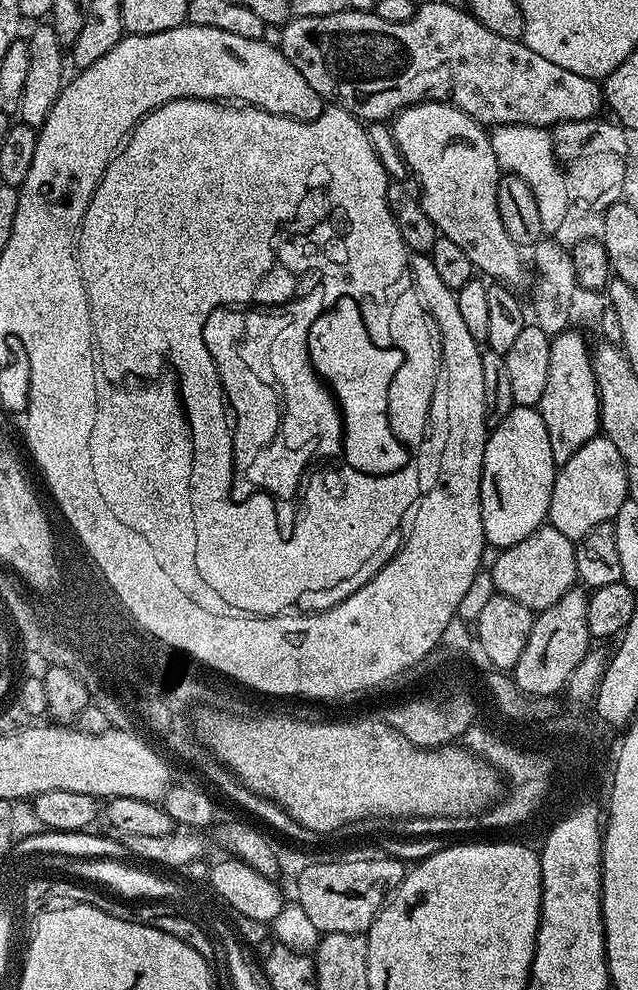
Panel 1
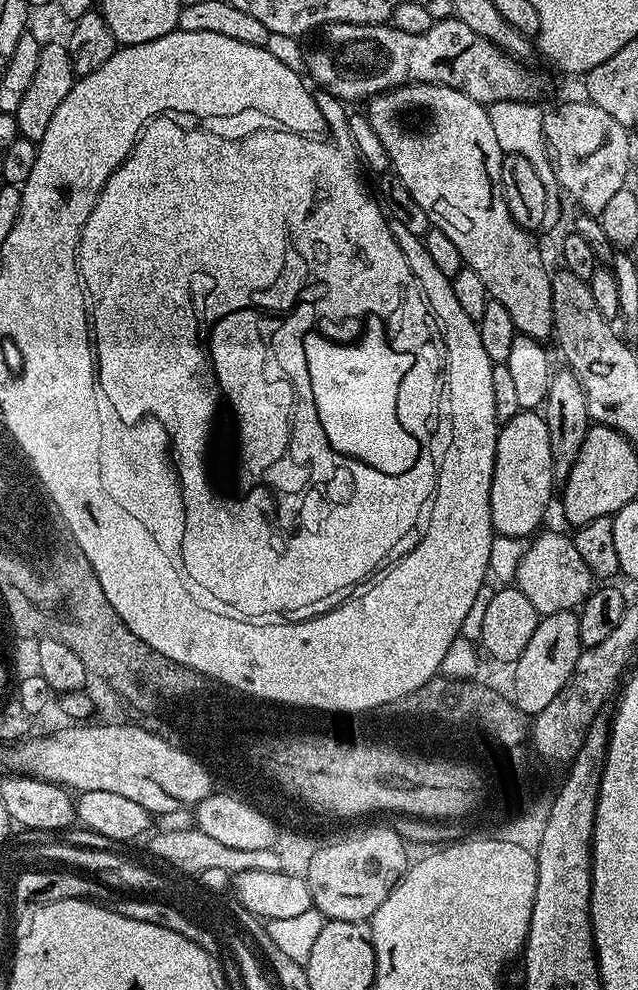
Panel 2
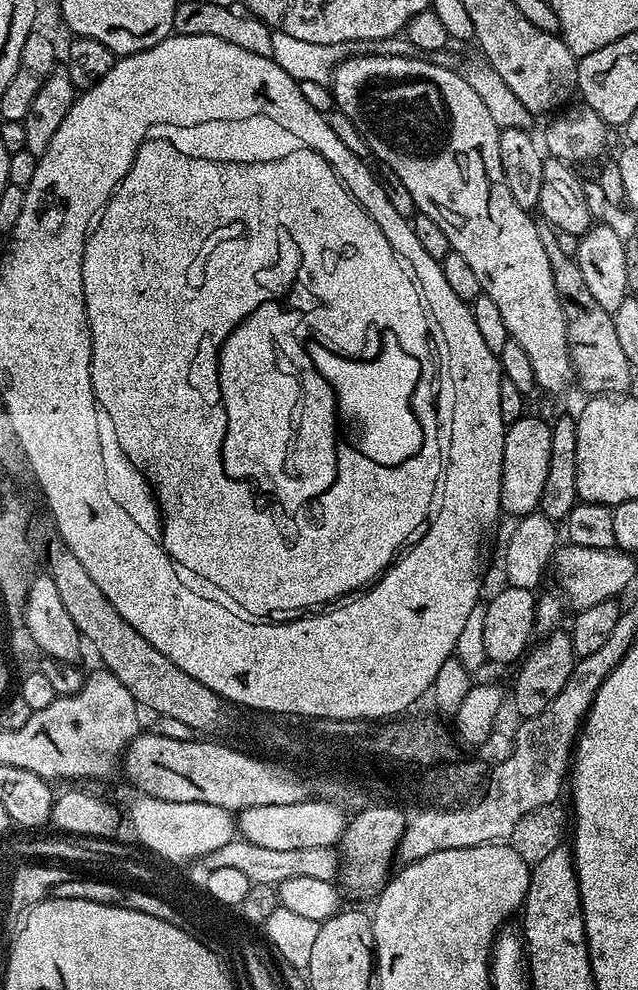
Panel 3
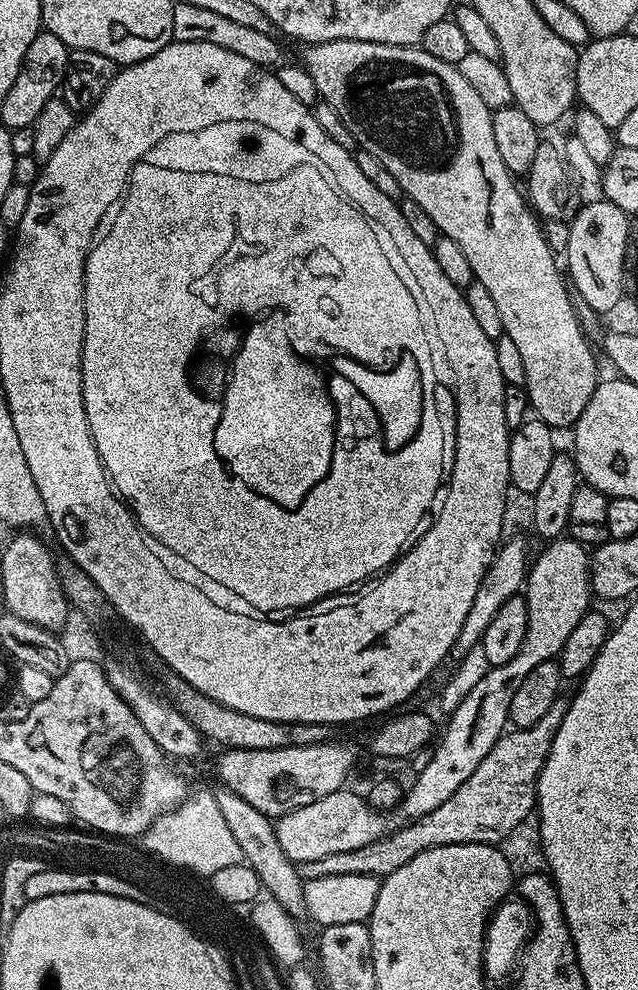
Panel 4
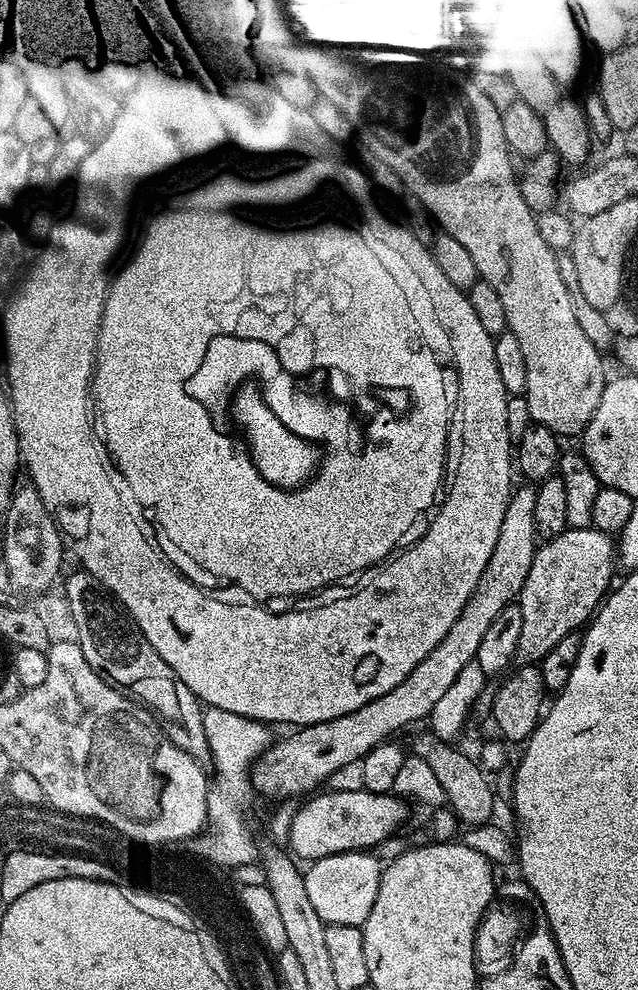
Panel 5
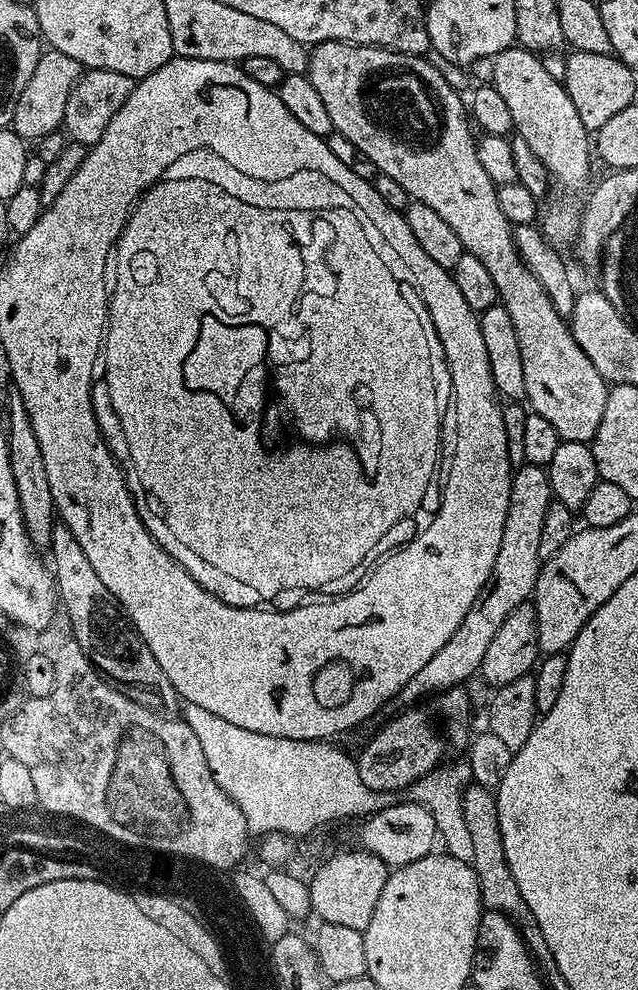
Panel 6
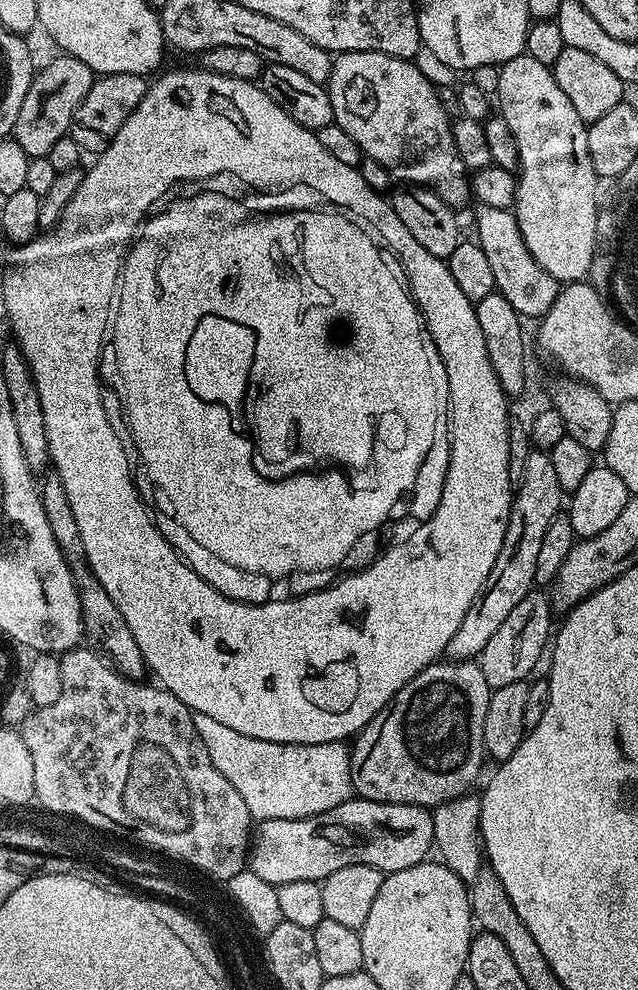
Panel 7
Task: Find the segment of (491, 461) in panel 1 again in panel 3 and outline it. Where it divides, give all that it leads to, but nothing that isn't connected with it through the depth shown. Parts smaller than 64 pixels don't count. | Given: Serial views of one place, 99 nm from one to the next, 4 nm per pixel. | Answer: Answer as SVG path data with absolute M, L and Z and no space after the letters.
M525 414L513 424L507 425L502 450L502 494L500 506L513 518L527 516L537 511L542 498L542 486L546 486L546 470L550 470L550 438L552 424Z

